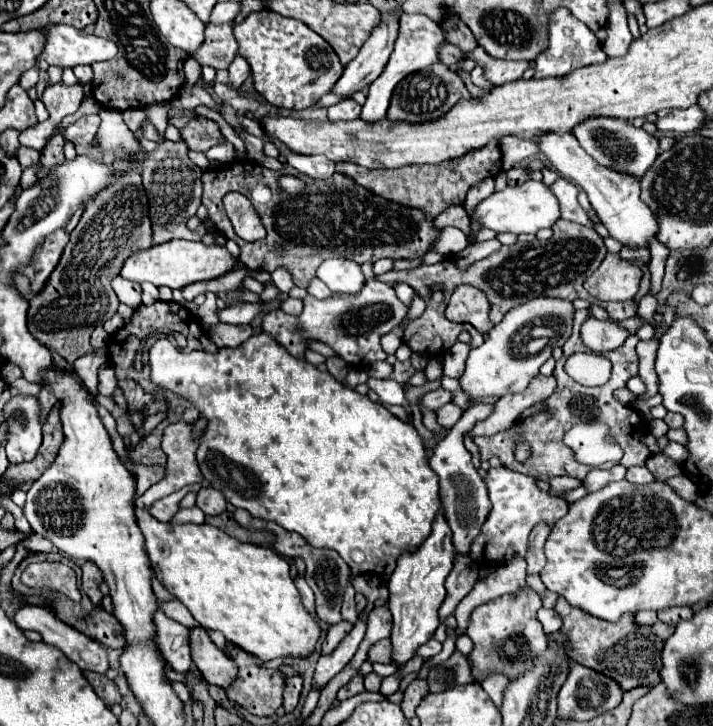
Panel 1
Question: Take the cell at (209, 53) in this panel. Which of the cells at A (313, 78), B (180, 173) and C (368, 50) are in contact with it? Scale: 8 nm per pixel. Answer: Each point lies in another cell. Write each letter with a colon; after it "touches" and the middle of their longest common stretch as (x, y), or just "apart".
A: touches (235, 38)
B: apart
C: apart

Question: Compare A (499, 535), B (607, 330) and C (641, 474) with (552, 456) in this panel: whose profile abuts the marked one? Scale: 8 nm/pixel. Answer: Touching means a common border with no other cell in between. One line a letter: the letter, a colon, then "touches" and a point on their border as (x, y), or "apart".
A: touches (519, 471)
B: touches (619, 346)
C: touches (635, 465)

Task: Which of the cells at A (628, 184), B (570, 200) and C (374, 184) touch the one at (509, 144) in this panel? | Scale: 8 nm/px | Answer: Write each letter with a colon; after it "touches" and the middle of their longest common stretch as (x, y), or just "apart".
A: touches (535, 145)
B: apart
C: touches (501, 155)

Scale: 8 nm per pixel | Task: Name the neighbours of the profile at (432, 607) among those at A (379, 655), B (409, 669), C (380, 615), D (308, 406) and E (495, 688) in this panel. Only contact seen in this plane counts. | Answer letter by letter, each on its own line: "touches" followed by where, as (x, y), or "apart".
A: touches (392, 648)
B: touches (406, 661)
C: touches (392, 618)
D: touches (417, 546)
E: apart

